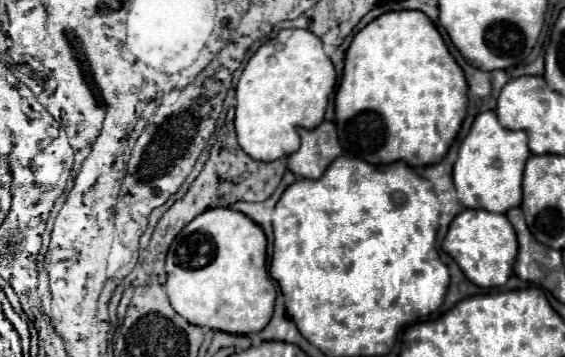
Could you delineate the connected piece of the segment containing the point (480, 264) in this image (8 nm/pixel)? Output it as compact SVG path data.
M464 209L450 223L442 249L460 265L464 275L478 287L498 287L508 281L518 255L518 239L514 227L502 213L484 209Z

